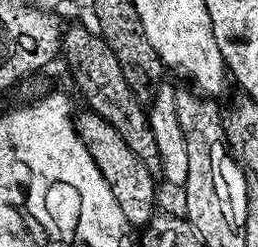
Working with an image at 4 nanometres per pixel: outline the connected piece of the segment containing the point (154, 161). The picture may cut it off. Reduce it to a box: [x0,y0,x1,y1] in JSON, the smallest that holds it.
[62,25,161,175]

